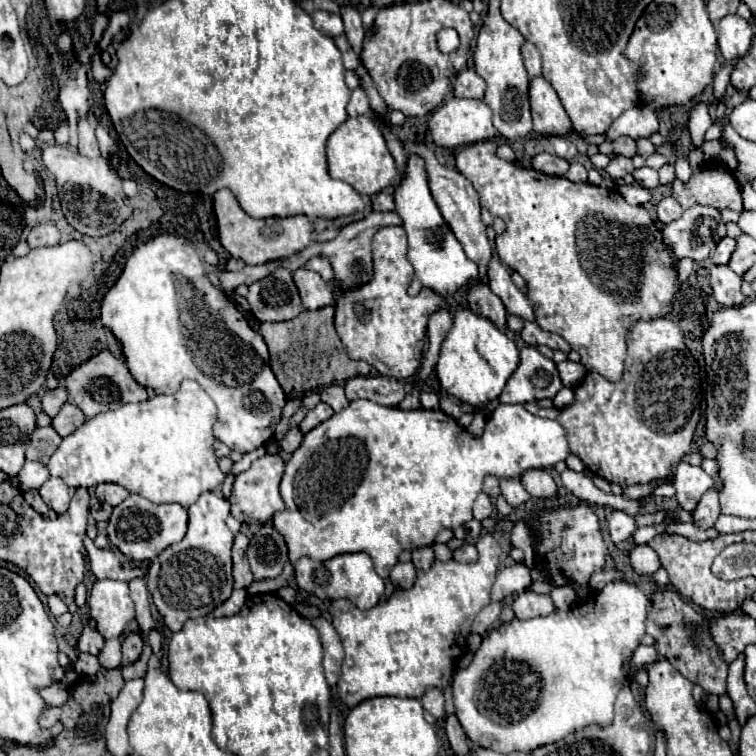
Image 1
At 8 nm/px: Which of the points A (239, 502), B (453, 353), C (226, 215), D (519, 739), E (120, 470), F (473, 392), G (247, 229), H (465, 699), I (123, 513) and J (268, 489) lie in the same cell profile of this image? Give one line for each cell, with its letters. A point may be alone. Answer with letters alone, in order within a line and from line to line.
A J
B F
C G
D H
E
I

